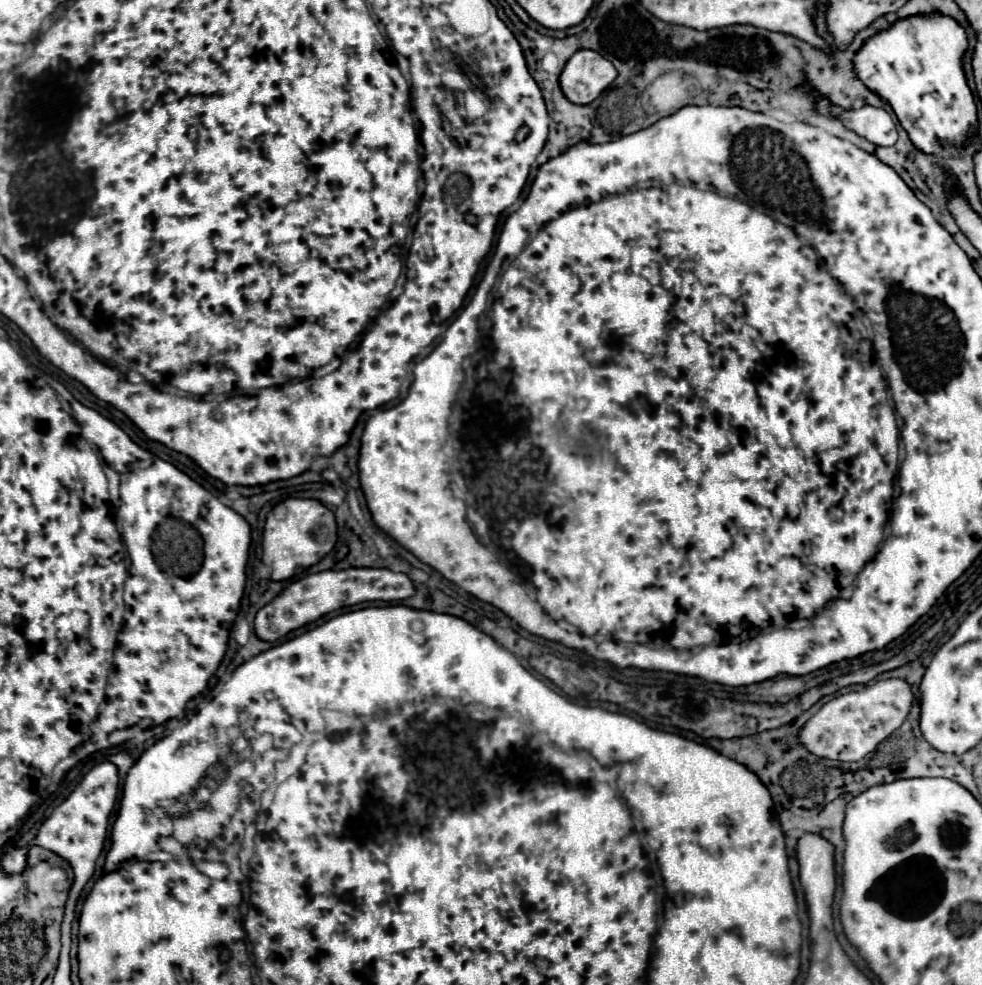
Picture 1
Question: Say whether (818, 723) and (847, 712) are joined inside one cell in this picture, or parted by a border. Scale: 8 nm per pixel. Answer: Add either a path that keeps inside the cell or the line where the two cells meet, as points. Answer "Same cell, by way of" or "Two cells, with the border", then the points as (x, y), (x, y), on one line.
Same cell, by way of (835, 721)

